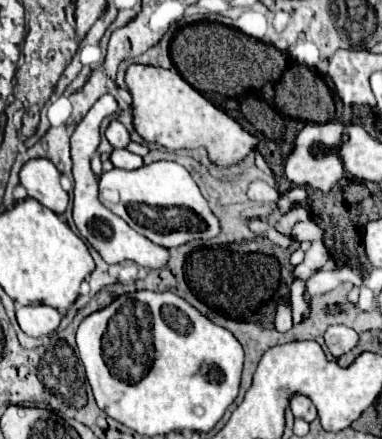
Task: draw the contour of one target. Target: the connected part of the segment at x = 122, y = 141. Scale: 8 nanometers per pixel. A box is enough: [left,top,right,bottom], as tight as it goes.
[106,120,130,148]

